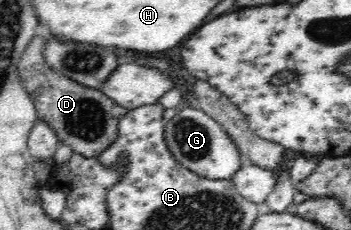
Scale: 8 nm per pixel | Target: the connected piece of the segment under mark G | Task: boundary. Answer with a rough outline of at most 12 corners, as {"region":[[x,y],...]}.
{"region":[[201,109],[165,123],[176,161],[202,179],[231,179],[245,162]]}

